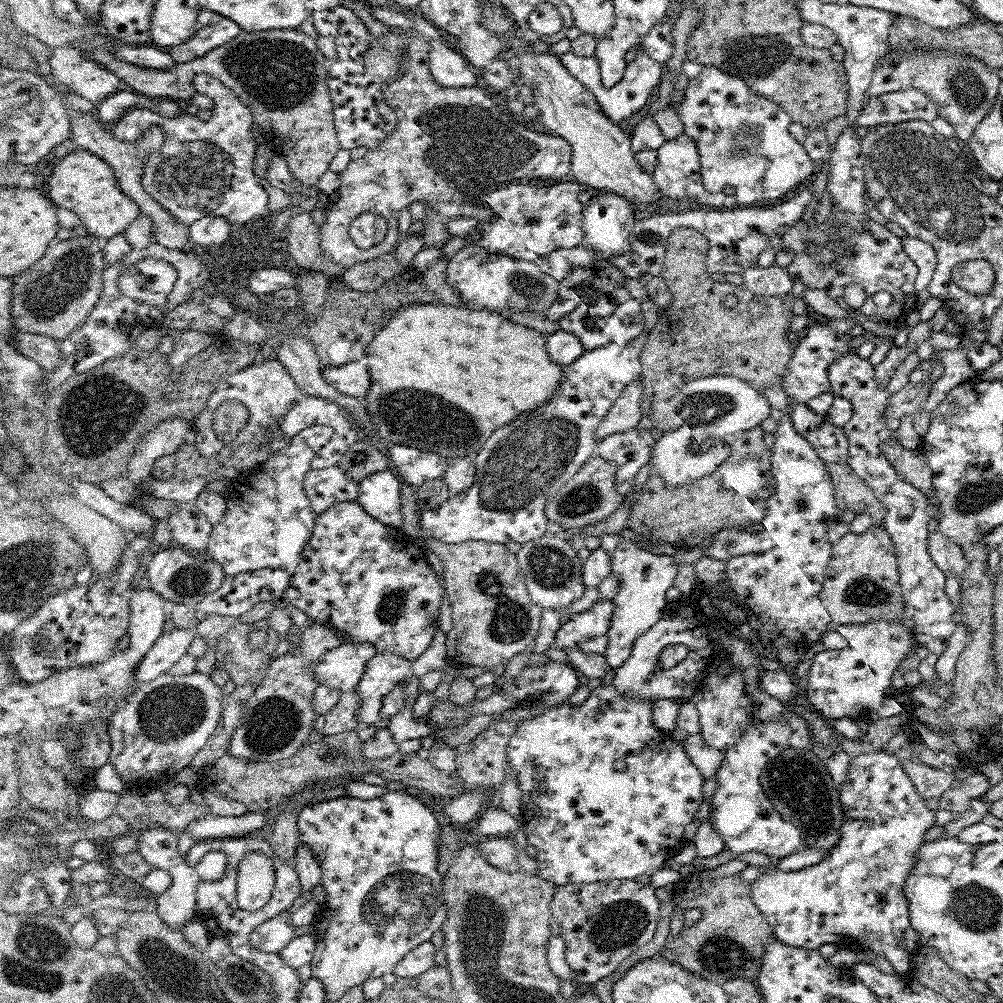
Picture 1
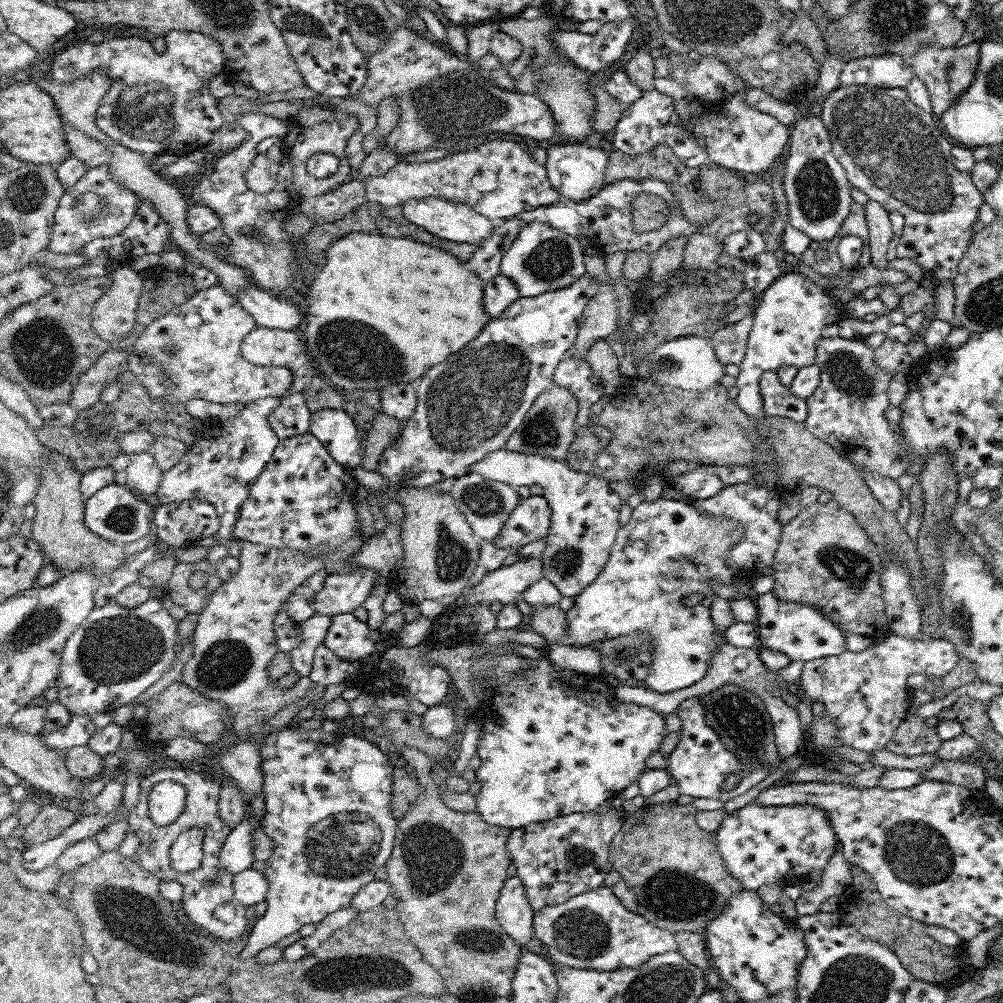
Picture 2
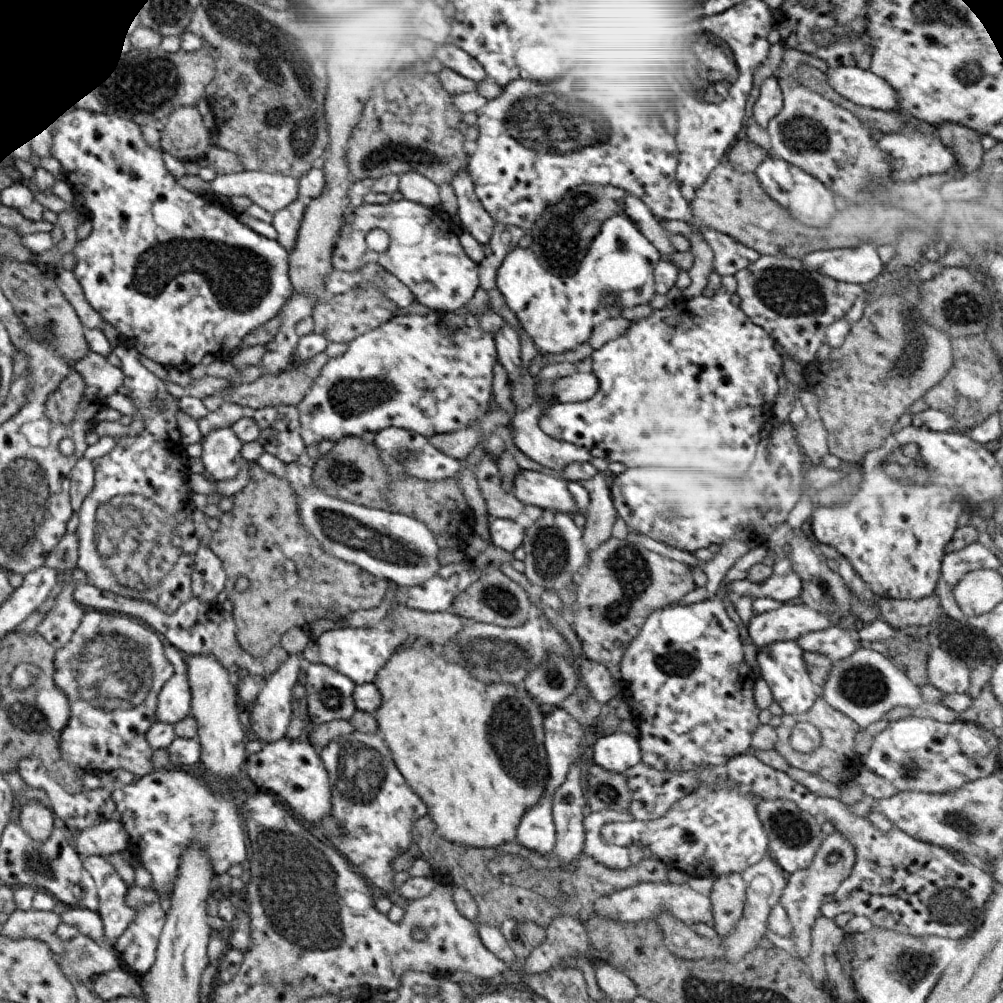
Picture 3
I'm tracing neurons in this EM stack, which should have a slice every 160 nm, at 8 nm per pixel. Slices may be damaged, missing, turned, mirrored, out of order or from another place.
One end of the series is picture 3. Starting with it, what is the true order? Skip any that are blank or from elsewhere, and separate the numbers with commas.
3, 1, 2

